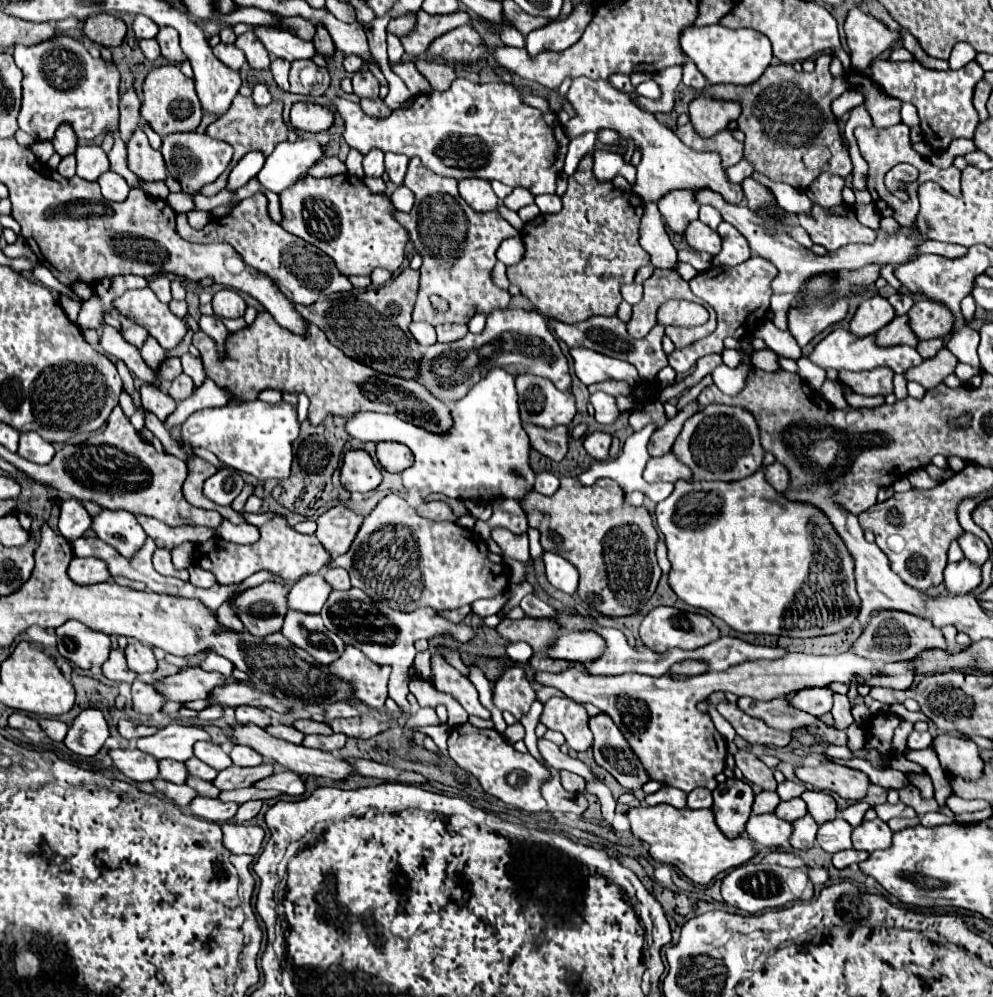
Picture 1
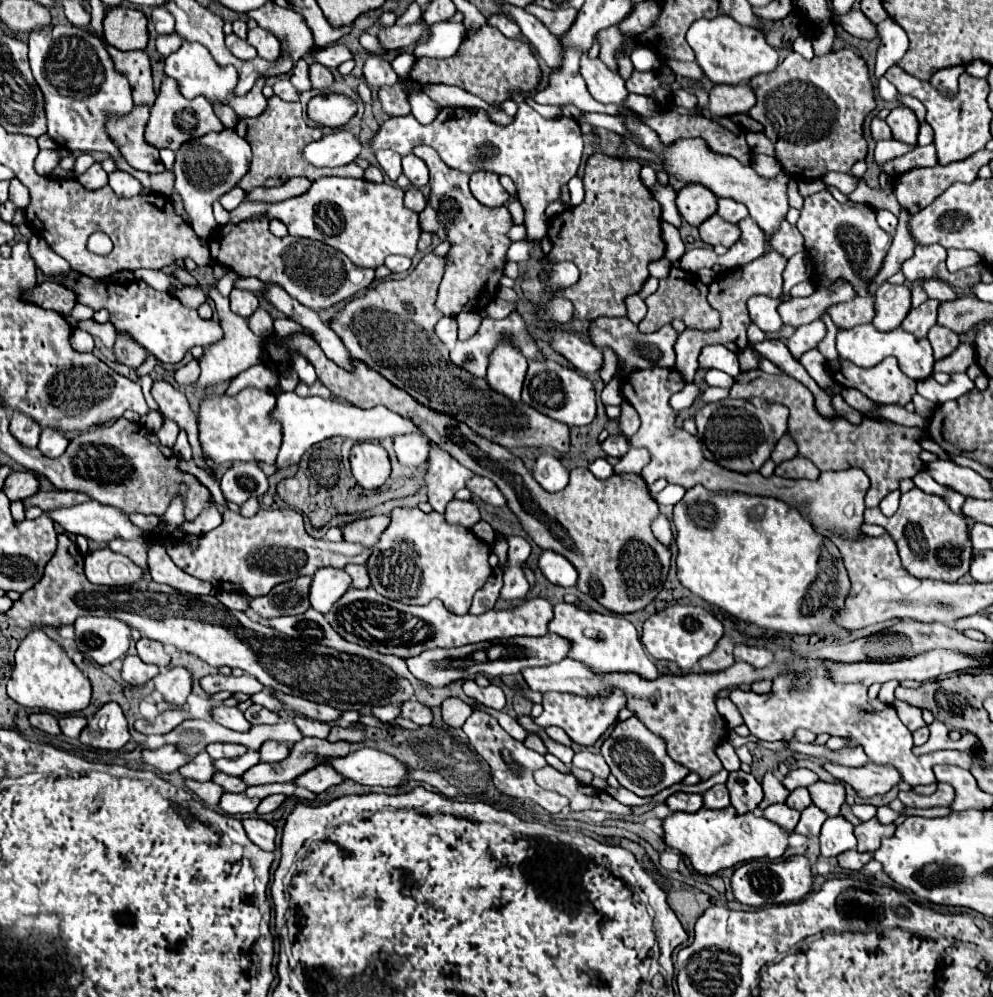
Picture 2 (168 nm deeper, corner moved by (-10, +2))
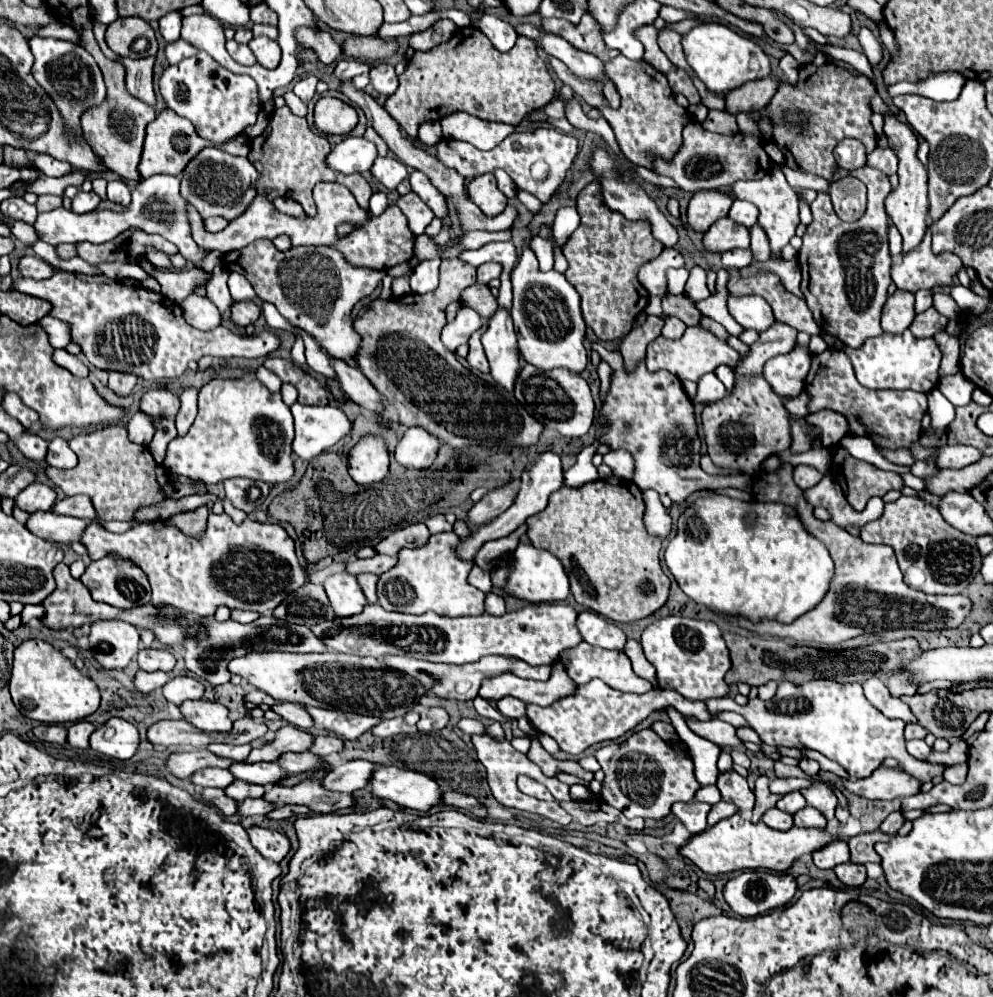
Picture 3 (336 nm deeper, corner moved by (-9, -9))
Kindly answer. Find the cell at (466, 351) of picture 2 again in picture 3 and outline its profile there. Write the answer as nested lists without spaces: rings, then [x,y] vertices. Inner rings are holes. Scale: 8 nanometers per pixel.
[[[486,323],[470,337],[470,353],[468,353],[468,357],[466,357],[466,361],[468,361],[468,365],[472,367],[472,369],[476,369],[476,371],[480,371],[480,373],[488,373],[488,363],[486,363],[486,355],[484,355],[484,347],[482,347],[482,341],[480,341],[480,337],[482,337],[482,333],[486,331]]]

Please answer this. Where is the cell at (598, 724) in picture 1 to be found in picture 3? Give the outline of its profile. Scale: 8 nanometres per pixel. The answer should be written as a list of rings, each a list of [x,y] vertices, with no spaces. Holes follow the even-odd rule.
[[[652,729],[636,731],[622,743],[600,747],[596,751],[596,759],[606,773],[606,779],[602,781],[604,801],[620,809],[630,819],[662,819],[670,813],[672,803],[692,801],[694,793],[700,789],[698,781],[694,779],[692,761],[682,755],[674,755],[674,751],[670,751],[670,745]]]

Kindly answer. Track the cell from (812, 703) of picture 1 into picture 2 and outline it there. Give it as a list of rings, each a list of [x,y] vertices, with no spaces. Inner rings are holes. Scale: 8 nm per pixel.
[[[825,666],[809,668],[799,676],[781,674],[779,678],[773,680],[773,688],[769,694],[755,694],[751,690],[745,692],[741,688],[735,688],[729,694],[729,700],[739,708],[739,712],[745,718],[745,726],[759,740],[767,740],[767,742],[793,740],[797,728],[807,728],[815,734],[825,732],[829,736],[841,736],[849,740],[845,744],[847,748],[861,746],[873,762],[893,764],[895,768],[899,768],[903,780],[909,782],[911,786],[935,782],[935,774],[933,774],[935,764],[953,764],[965,770],[971,768],[971,758],[973,758],[971,752],[945,750],[945,752],[915,756],[911,732],[899,720],[895,708],[883,704],[881,700],[869,700],[867,686],[863,684],[831,680],[831,674]]]

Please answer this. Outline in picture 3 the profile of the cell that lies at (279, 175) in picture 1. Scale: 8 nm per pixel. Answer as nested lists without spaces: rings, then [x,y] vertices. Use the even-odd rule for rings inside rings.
[[[346,137],[344,141],[332,147],[326,157],[326,165],[328,169],[344,175],[364,173],[372,167],[376,155],[378,153],[374,143],[366,141],[364,137]]]

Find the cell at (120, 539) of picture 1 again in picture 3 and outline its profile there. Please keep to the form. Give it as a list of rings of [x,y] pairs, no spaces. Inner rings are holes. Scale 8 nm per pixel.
[[[36,511],[30,515],[26,527],[42,539],[70,545],[72,541],[82,541],[88,521],[78,519],[78,517],[56,515],[52,511]]]

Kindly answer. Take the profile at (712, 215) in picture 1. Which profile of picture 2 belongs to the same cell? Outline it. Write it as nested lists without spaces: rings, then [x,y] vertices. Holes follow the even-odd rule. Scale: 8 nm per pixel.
[[[719,198],[719,210],[717,214],[721,218],[725,218],[727,222],[733,222],[737,224],[739,220],[747,218],[749,216],[749,210],[745,204],[739,204],[737,200],[731,200],[731,198]]]

